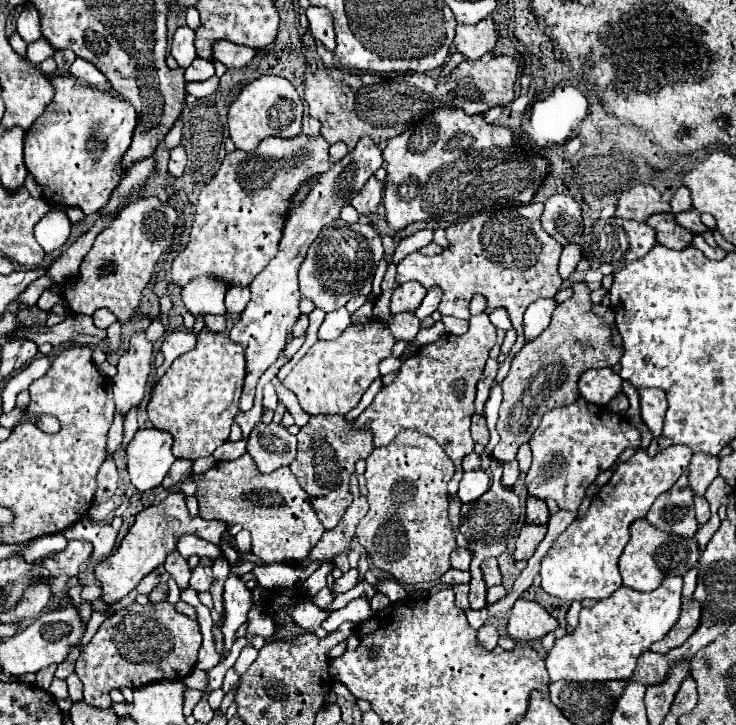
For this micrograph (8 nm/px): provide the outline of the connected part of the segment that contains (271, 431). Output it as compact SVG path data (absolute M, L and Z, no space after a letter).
M258 422L250 432L248 452L258 470L274 472L292 464L296 456L296 436L288 434L288 430L280 424Z

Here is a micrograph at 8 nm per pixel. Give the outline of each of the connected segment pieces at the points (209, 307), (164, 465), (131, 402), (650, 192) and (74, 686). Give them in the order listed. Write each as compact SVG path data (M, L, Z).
M200 276L182 288L182 302L186 304L188 312L196 318L204 318L208 314L225 315L226 291L227 286L222 284L220 279Z
M158 428L138 430L128 444L128 474L130 482L146 492L162 484L164 476L176 462L172 454L172 434Z
M136 332L130 340L128 352L120 358L116 366L118 374L112 380L116 412L120 412L122 416L126 416L130 408L140 406L148 384L150 364L152 344L146 340L144 332Z
M638 184L624 192L618 200L616 216L618 218L628 218L636 222L646 222L654 214L668 214L670 204L662 200L660 192L654 186Z
M70 674L70 676L66 678L66 682L68 682L70 700L72 700L72 702L80 702L80 700L82 700L82 682L80 682L80 678L78 678L76 674Z

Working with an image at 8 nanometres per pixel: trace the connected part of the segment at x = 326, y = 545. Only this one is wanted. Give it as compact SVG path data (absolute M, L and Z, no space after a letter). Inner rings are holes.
M356 476L350 478L350 494L352 494L352 504L344 512L338 526L324 532L324 536L320 538L316 548L312 548L312 554L308 554L308 560L300 560L296 564L298 568L306 568L310 564L322 564L324 560L332 560L338 554L344 554L344 552L350 550L350 542L354 538L356 526L364 518L364 514L368 512L368 502L358 492Z

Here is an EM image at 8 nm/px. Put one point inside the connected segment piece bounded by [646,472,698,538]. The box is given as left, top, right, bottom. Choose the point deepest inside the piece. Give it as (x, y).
(673, 512)

